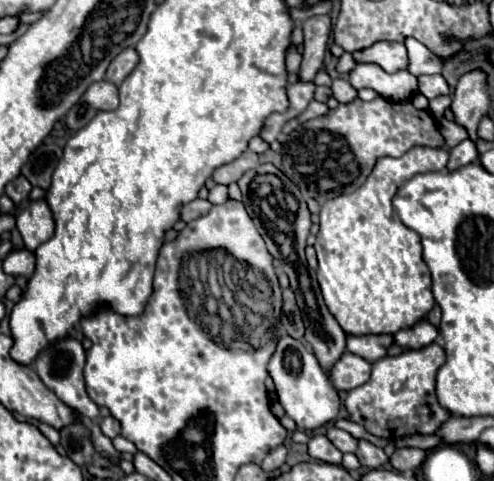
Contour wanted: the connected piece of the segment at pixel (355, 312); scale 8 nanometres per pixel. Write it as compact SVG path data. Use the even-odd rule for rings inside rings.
M414 146L400 158L380 158L368 176L368 180L352 194L342 194L322 204L320 208L320 232L316 234L318 252L318 284L324 302L332 316L338 320L342 330L350 336L366 334L396 334L398 330L414 326L422 320L434 306L432 296L432 276L422 258L420 236L402 224L398 218L392 198L398 194L406 180L412 180L422 172L442 172L446 170L448 150Z

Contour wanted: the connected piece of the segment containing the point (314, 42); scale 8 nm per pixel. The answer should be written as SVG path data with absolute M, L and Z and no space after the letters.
M314 16L304 22L304 60L298 74L302 82L312 82L316 72L322 68L328 36L330 36L328 16Z

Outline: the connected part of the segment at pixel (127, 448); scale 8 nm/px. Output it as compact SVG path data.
M121 435L114 438L112 442L118 452L135 454L138 451L136 446L132 442Z

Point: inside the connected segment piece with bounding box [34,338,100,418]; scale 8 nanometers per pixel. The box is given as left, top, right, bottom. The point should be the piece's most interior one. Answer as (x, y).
(61, 368)

